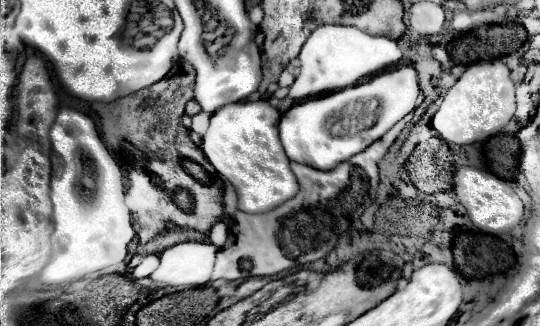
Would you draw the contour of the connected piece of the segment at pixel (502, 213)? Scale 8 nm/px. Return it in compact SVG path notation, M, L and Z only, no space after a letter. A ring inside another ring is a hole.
M472 166L458 168L454 174L454 190L456 190L462 206L468 210L472 224L480 232L504 234L504 232L510 232L522 220L522 214L524 214L522 200L518 198L518 194L512 190L512 186L506 180L502 180L490 172L484 172L484 170L472 168Z

